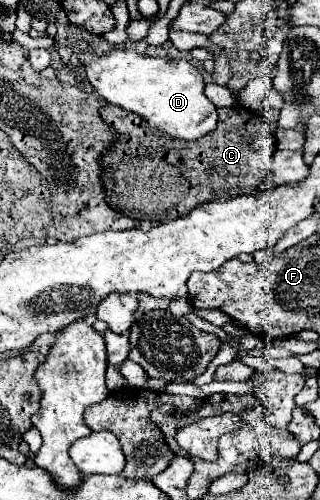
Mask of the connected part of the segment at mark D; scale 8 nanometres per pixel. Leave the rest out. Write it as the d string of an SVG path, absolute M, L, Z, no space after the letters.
M110 50L108 54L82 52L78 58L98 96L114 106L138 114L150 128L180 140L198 140L216 128L216 106L204 94L202 74L190 66L188 60L140 56L132 50Z

